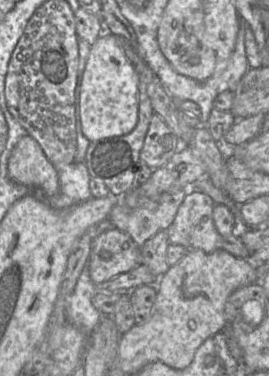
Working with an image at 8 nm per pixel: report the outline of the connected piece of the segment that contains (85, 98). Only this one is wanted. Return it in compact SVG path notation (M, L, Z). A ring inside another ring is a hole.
M105 30L90 46L86 64L76 87L76 119L90 141L122 136L137 125L139 112L139 76L129 61L118 37Z

